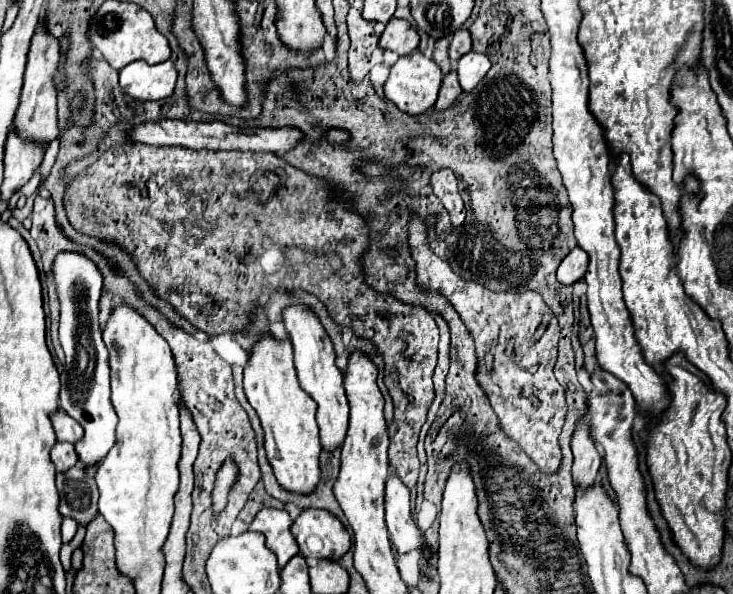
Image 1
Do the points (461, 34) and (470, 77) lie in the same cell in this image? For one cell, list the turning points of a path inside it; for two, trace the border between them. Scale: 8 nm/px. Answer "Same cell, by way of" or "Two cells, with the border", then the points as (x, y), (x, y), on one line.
Two cells, with the border (456, 67), (458, 61), (464, 55), (466, 55), (466, 53), (469, 53), (473, 50)

